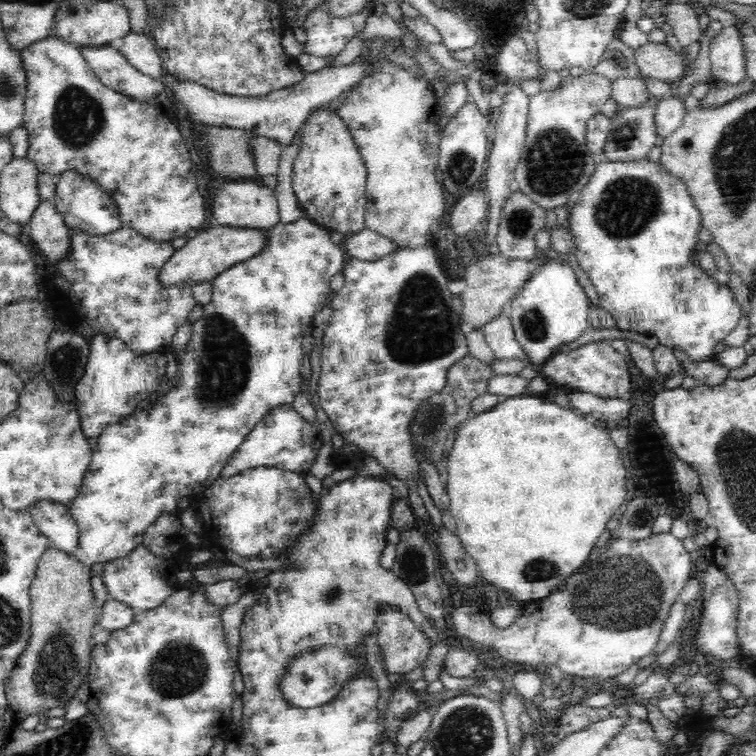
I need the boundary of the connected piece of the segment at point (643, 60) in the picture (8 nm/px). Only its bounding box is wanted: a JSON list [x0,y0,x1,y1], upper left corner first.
[635,42,688,83]

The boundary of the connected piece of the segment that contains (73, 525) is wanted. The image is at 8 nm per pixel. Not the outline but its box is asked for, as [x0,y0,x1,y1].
[27,497,80,553]

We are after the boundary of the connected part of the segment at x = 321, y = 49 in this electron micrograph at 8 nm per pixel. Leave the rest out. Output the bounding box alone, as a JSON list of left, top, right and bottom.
[303,10,370,56]

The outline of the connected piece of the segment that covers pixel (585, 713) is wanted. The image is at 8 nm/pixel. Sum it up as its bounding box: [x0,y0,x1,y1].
[560,704,613,734]

